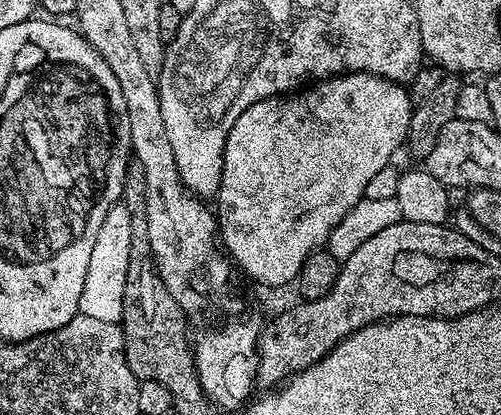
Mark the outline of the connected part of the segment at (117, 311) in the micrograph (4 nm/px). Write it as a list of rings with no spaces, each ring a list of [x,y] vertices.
[[[121,204],[107,206],[105,220],[97,232],[97,240],[93,244],[93,256],[89,256],[89,272],[85,272],[85,288],[81,288],[79,313],[93,316],[96,320],[109,320],[122,323],[123,297],[125,296],[125,276],[129,272],[129,212]]]

